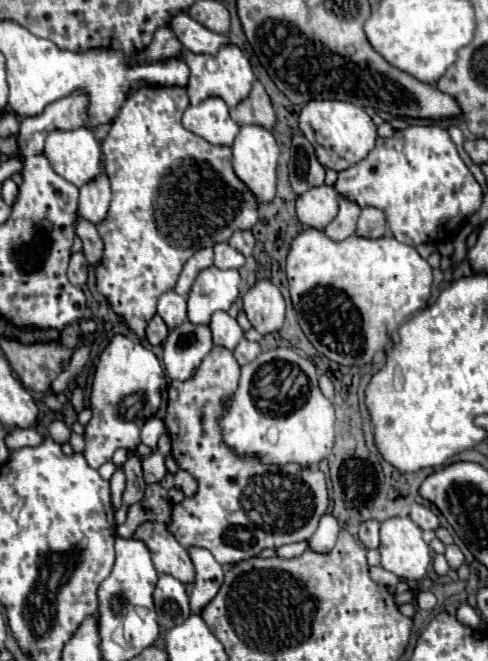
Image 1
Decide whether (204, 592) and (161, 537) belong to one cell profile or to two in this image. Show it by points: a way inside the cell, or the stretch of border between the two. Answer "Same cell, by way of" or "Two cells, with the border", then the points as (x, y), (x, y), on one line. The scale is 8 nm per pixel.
Two cells, with the border (187, 548), (188, 553), (190, 554), (190, 559), (192, 560), (192, 563), (195, 567), (195, 579), (191, 586)

